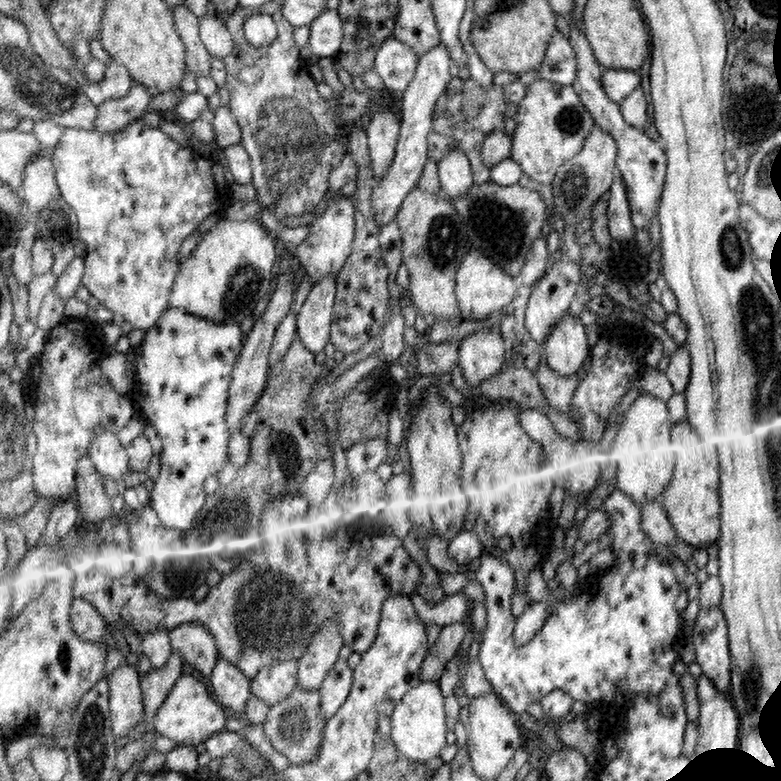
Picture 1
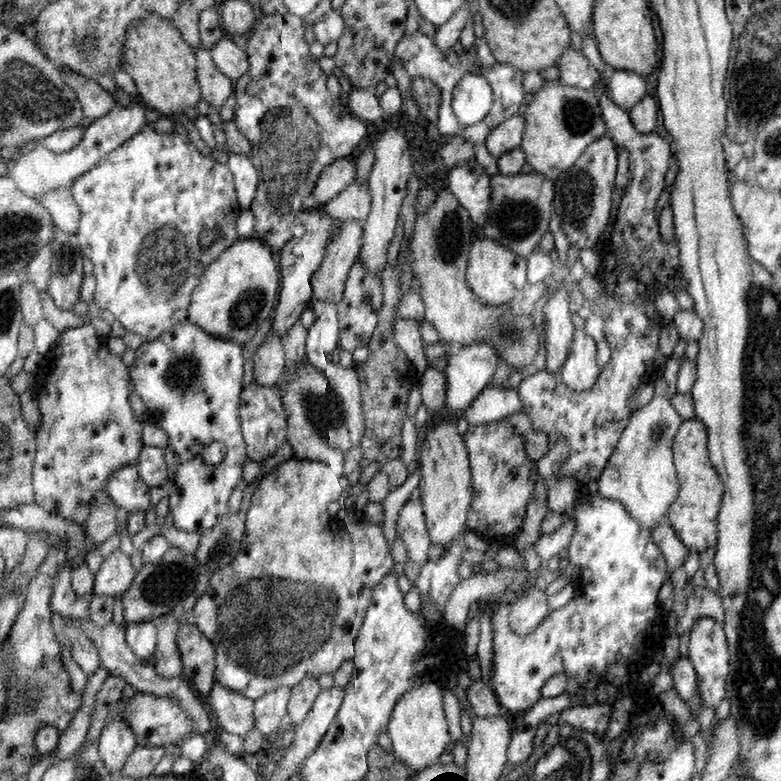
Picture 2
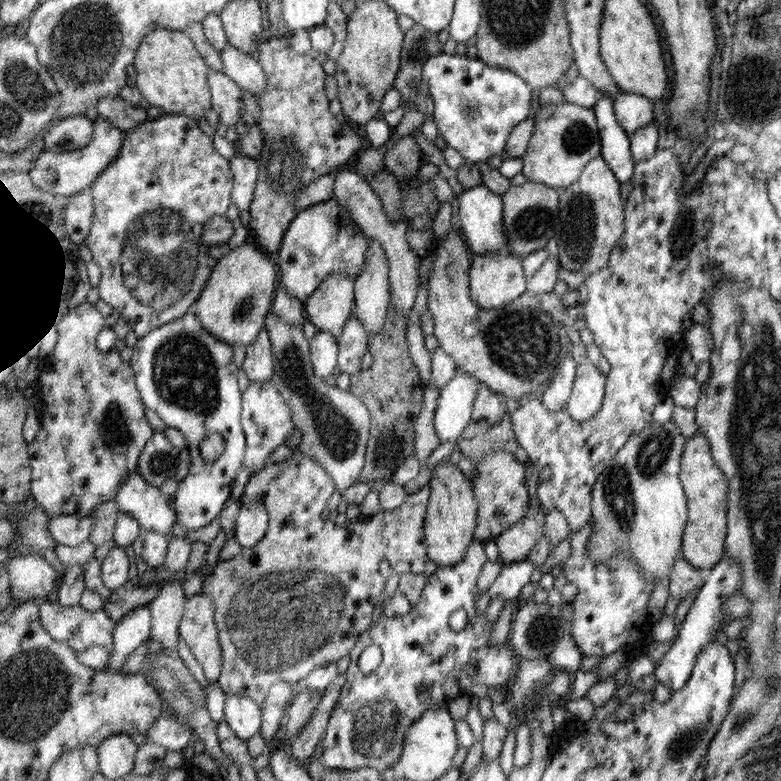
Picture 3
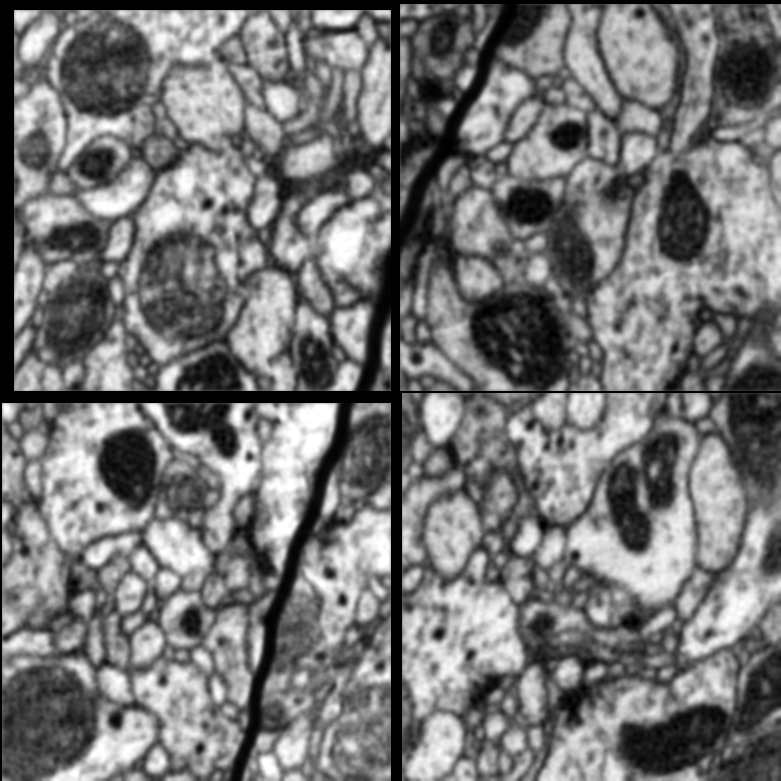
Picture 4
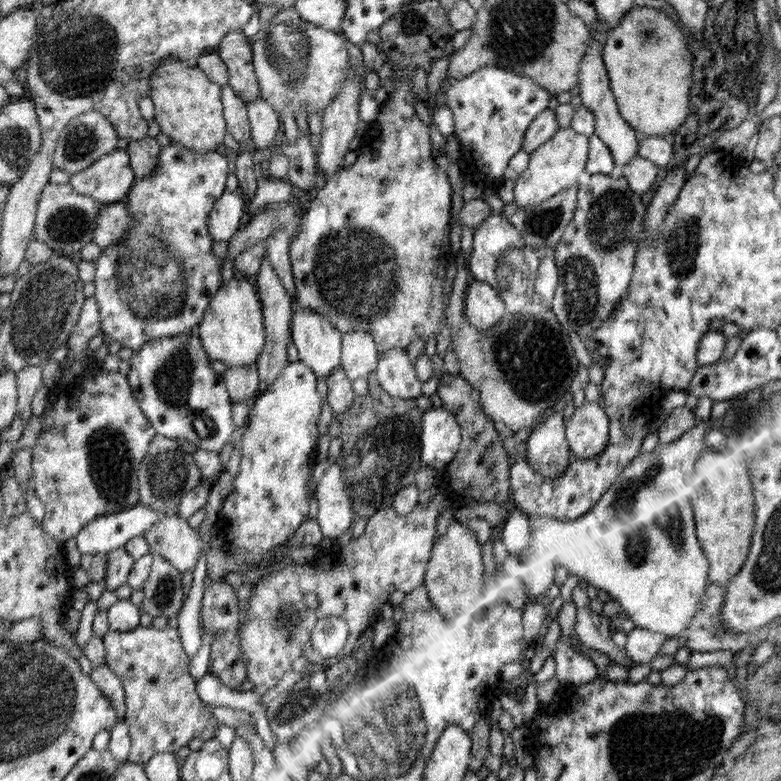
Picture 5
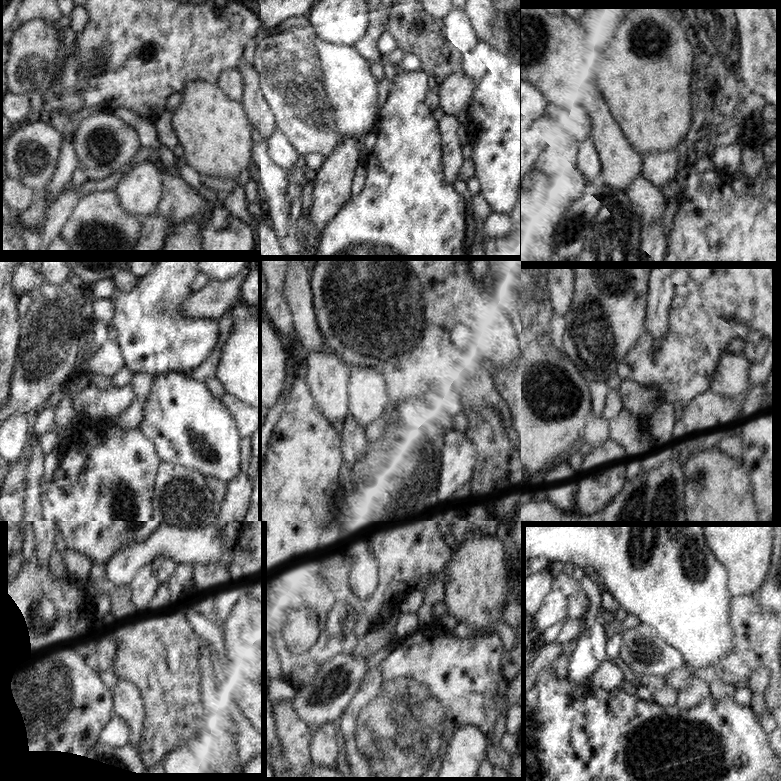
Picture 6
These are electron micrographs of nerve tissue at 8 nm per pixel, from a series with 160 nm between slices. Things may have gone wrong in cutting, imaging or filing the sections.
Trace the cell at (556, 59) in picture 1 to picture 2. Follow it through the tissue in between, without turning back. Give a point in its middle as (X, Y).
(575, 70)

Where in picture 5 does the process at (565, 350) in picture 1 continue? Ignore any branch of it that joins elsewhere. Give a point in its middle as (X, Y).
(588, 432)

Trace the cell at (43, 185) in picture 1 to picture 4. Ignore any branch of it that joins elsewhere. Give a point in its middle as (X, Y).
(122, 233)

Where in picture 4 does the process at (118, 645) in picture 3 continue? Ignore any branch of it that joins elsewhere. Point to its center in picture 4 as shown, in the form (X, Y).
(148, 643)

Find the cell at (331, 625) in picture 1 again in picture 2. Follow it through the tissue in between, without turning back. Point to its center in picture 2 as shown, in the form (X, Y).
(301, 698)

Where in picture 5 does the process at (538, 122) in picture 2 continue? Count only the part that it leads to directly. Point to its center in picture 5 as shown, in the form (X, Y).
(554, 168)

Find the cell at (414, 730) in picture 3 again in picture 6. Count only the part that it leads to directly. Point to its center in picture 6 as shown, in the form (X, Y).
(467, 749)

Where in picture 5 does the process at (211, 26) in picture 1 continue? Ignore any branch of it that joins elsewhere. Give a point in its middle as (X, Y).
(264, 123)

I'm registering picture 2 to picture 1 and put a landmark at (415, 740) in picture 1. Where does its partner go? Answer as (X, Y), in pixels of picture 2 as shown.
(409, 732)

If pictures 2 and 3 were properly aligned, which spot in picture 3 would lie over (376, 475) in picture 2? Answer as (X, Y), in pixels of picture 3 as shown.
(376, 484)

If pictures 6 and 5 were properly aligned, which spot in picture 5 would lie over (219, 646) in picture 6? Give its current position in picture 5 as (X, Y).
(207, 658)

